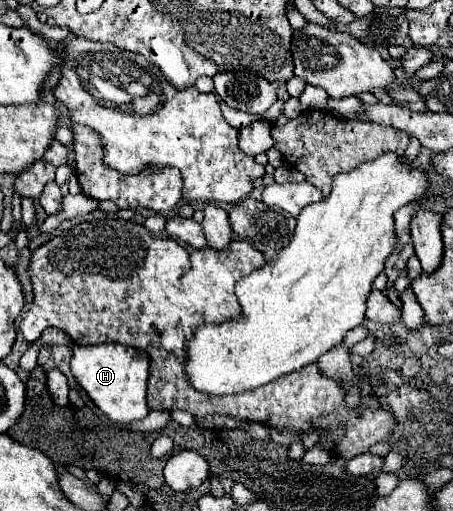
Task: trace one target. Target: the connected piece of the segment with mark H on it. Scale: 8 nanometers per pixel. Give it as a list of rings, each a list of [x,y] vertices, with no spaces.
[[[120,343],[102,345],[76,345],[70,361],[76,383],[88,393],[92,403],[114,423],[126,425],[140,421],[148,415],[146,385],[148,385],[148,355],[142,349],[126,347]]]

